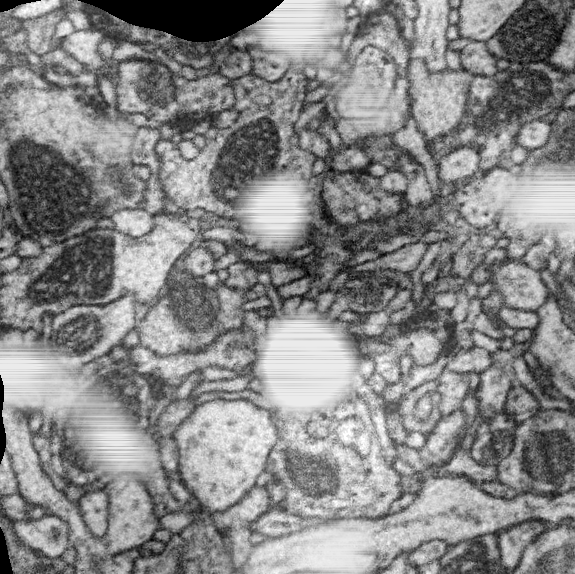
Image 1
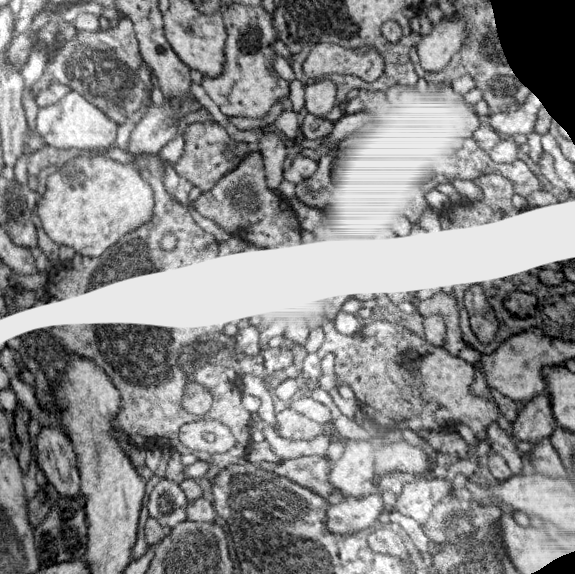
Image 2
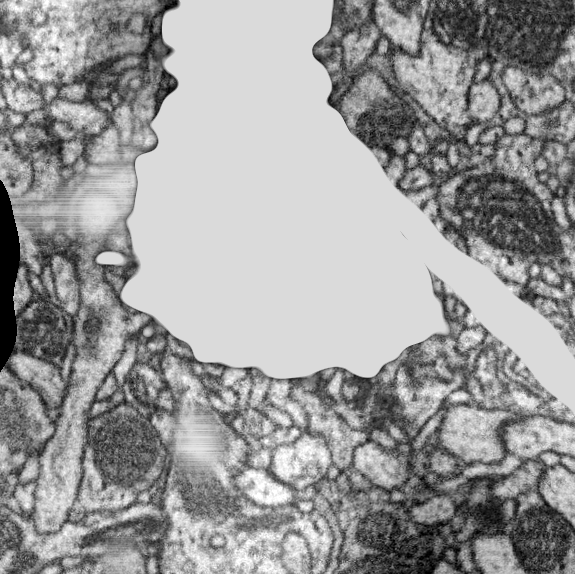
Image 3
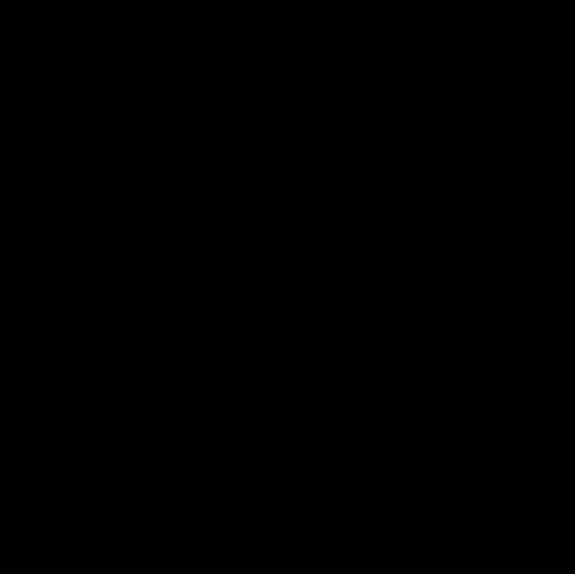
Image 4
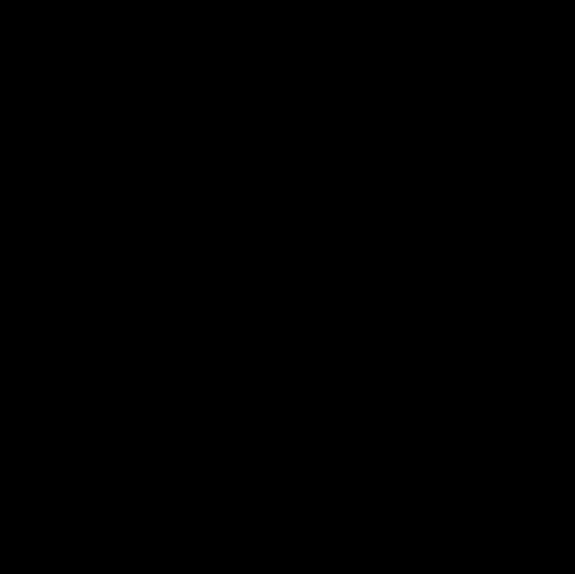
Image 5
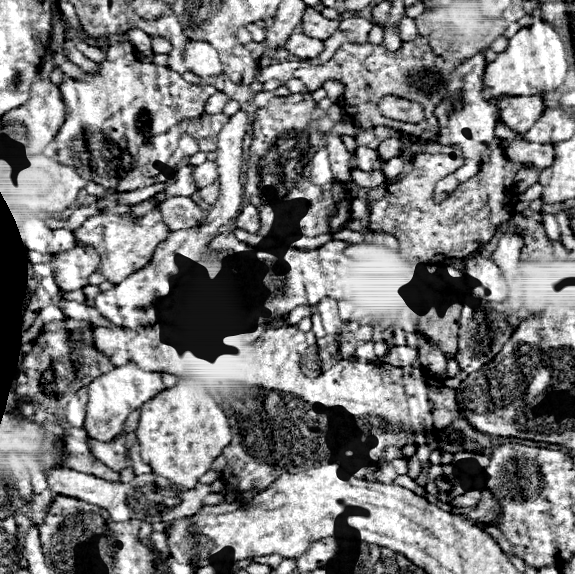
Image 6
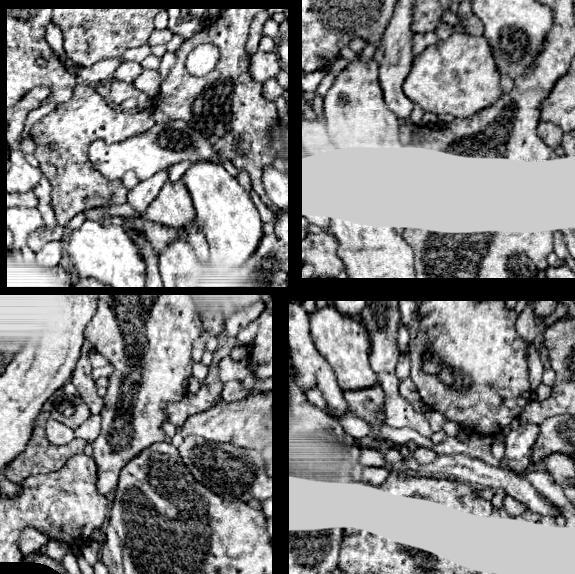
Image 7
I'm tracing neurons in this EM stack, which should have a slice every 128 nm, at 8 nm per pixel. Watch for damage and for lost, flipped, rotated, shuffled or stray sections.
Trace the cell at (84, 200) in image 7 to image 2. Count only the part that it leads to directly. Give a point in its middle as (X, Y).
(435, 392)

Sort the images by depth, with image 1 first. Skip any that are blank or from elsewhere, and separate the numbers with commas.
1, 3, 2, 6, 7

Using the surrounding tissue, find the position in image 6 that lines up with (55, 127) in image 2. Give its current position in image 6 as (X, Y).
(106, 426)

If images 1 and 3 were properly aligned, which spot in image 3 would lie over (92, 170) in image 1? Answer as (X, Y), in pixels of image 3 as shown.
(552, 64)

